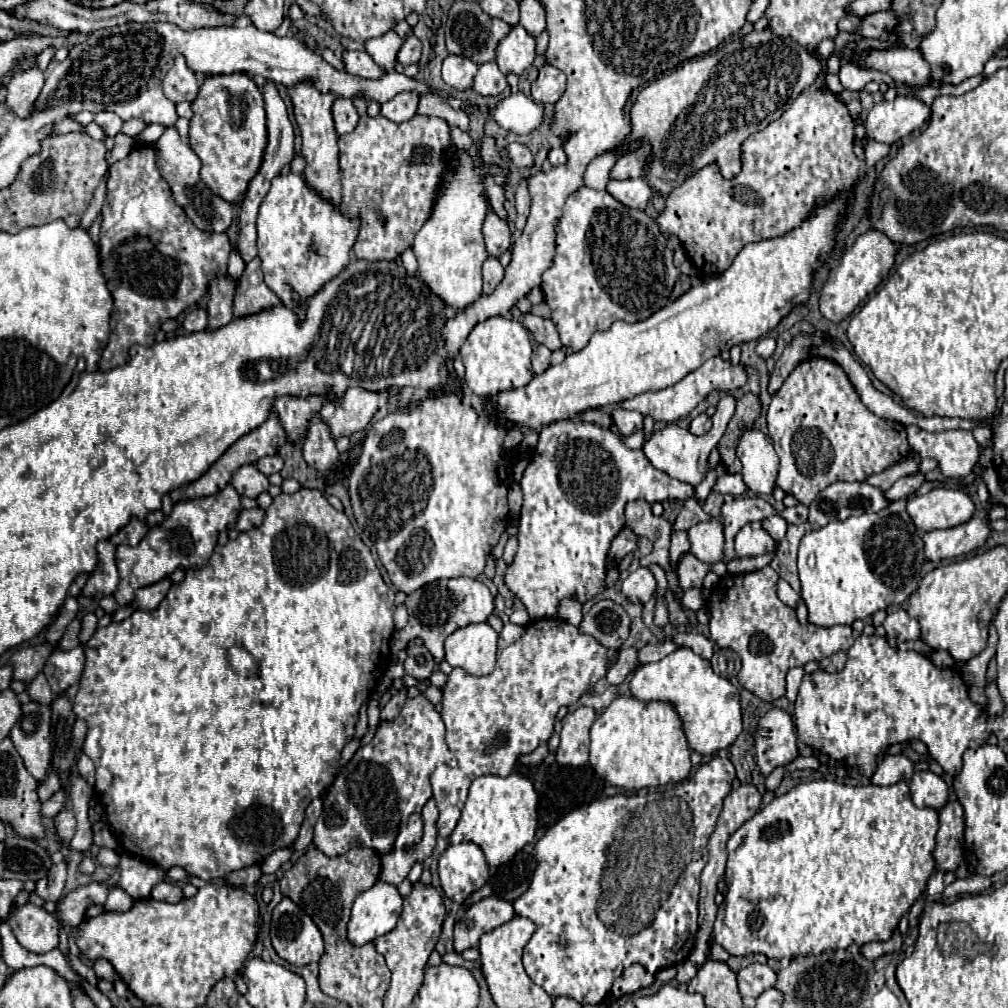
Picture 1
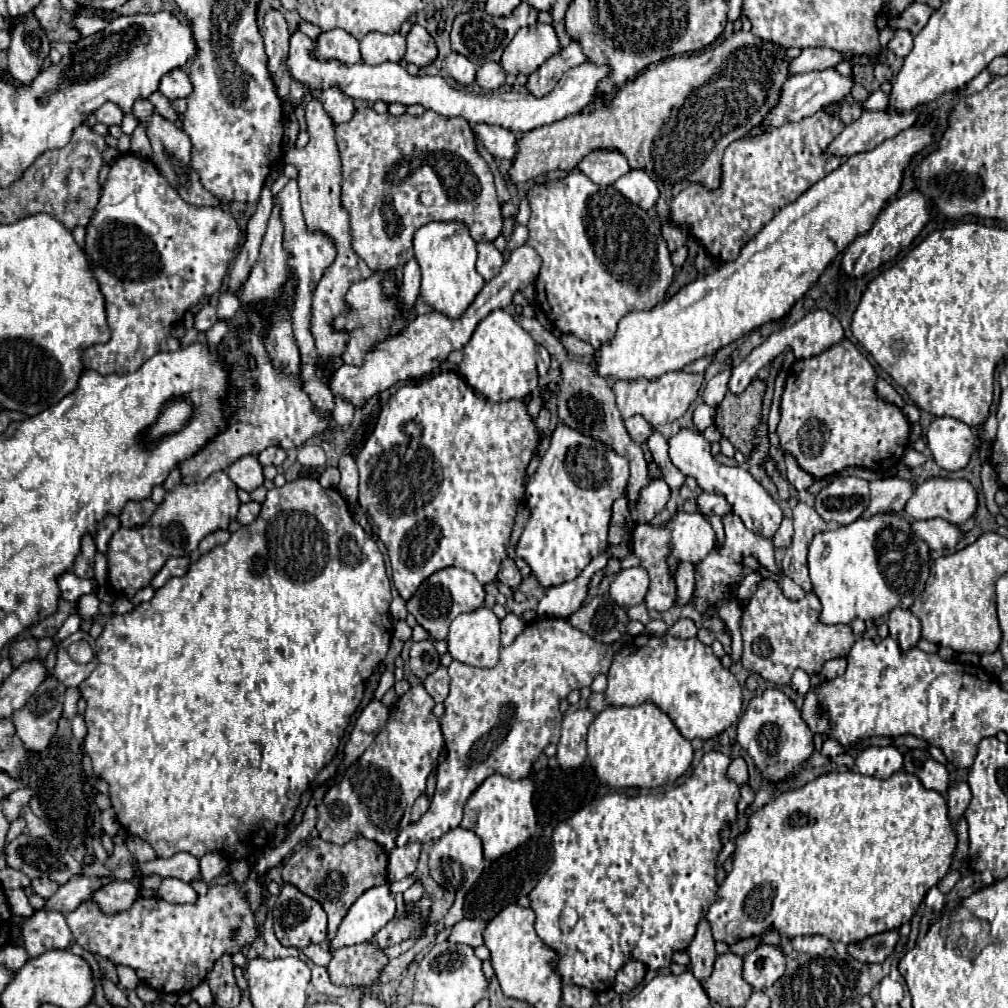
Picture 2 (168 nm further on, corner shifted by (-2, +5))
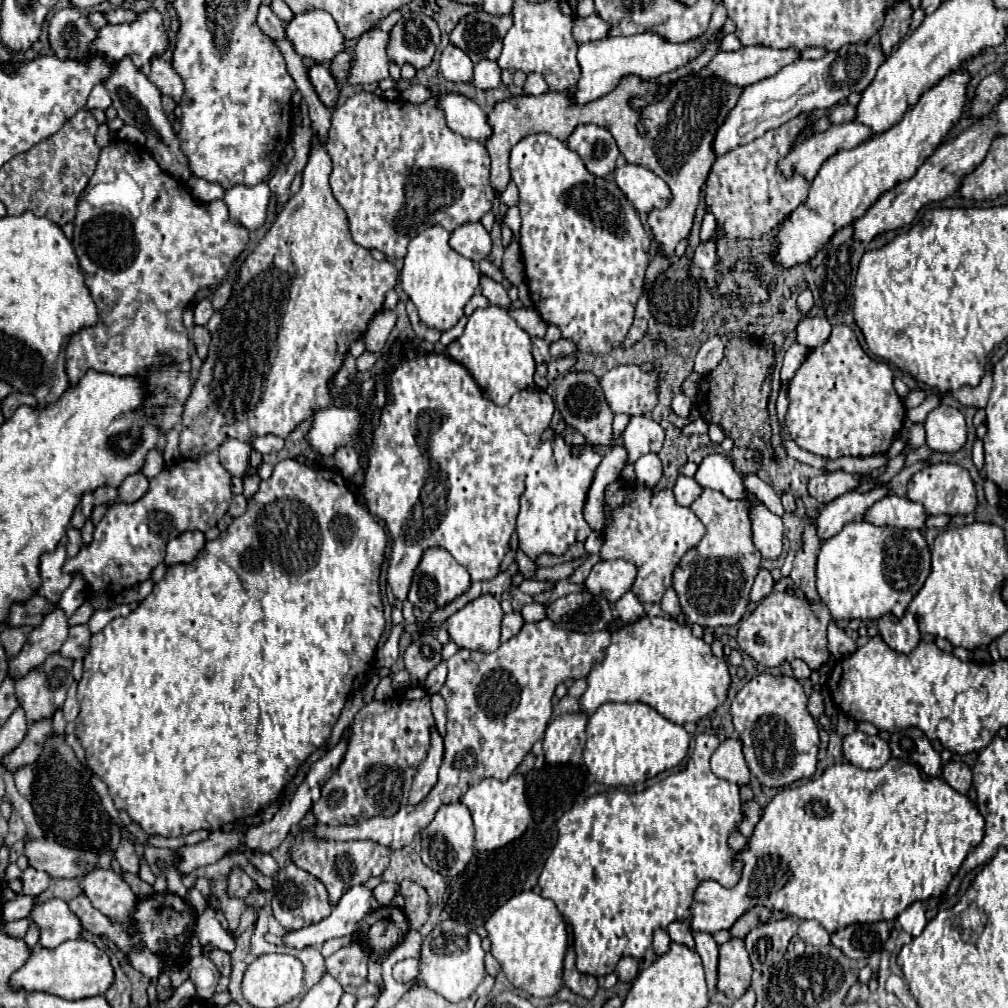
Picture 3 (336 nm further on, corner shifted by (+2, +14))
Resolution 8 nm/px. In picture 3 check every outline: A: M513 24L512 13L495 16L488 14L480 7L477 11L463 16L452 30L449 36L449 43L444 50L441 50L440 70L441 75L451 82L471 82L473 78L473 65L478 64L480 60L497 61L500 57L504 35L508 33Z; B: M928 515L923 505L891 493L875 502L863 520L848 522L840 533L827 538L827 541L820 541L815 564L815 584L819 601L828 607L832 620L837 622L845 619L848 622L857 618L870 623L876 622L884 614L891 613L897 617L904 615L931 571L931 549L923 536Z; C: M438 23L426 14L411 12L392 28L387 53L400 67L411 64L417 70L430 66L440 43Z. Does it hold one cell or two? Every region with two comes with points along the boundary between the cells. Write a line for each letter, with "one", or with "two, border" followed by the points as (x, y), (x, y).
A: two, border (449, 43), (456, 45), (473, 64)
B: two, border (863, 520), (871, 521), (877, 525), (893, 525), (923, 531)
C: one

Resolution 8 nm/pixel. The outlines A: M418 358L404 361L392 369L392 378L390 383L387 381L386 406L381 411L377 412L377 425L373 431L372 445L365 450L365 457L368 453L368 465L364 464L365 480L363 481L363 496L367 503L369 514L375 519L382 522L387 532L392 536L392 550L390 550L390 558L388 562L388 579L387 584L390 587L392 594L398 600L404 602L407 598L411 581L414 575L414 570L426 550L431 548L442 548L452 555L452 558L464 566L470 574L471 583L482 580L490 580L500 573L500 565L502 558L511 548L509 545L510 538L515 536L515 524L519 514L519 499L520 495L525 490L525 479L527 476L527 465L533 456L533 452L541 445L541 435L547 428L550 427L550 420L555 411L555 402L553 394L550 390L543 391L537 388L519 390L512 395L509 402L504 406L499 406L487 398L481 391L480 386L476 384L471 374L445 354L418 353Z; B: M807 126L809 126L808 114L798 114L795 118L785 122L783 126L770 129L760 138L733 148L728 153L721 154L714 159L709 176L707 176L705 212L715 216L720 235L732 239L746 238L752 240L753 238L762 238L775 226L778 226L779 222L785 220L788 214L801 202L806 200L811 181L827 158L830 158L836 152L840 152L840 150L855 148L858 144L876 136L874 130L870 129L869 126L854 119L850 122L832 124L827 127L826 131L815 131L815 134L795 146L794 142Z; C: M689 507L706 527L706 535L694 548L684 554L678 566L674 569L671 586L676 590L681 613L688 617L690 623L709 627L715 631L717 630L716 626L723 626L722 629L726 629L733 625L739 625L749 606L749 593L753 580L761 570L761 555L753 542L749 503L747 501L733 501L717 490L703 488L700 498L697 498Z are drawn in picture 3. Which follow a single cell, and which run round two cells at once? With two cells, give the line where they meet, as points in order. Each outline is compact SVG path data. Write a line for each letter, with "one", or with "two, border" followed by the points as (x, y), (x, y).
A: one
B: two, border (794, 145), (778, 162), (777, 168), (785, 175), (801, 173), (810, 181)
C: one

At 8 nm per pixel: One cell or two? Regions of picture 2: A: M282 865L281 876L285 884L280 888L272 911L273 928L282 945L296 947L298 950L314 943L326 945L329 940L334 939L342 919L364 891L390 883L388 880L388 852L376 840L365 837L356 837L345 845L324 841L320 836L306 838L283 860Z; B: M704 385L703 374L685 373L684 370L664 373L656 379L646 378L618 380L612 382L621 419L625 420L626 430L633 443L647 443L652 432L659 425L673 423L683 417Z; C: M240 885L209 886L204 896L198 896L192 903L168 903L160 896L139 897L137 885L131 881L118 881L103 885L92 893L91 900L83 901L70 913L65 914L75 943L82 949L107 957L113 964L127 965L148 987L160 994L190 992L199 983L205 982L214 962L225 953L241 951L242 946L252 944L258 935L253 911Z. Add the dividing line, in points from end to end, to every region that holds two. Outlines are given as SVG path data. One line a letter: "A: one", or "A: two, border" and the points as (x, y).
A: two, border (285, 883), (295, 885), (322, 907), (326, 914), (328, 940)
B: two, border (625, 420), (634, 414), (639, 414), (654, 428)
C: two, border (139, 897), (126, 910), (113, 914), (105, 914), (90, 900)

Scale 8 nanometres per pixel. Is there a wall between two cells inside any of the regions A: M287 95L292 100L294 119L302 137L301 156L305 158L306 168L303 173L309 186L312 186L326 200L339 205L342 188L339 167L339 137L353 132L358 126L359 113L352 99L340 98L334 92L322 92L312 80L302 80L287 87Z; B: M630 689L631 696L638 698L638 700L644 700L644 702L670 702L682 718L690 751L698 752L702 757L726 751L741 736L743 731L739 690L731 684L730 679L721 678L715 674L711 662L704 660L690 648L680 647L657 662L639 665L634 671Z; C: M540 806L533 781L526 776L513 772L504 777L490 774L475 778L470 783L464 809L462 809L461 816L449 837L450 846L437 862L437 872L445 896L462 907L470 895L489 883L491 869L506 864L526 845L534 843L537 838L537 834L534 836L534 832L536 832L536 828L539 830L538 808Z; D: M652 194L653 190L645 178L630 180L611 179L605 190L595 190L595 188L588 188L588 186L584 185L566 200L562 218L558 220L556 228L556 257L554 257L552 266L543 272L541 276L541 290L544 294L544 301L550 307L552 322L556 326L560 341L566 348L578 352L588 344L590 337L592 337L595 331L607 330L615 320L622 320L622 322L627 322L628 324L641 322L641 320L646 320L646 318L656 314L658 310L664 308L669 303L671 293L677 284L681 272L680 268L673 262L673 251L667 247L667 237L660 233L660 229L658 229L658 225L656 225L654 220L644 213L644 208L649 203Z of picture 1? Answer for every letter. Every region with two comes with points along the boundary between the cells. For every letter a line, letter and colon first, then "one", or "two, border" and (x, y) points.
A: two, border (339, 97), (331, 105), (335, 132), (339, 136)
B: one
C: two, border (450, 843), (466, 841), (475, 843), (483, 853), (490, 869)
D: two, border (605, 188), (625, 205), (643, 211)

